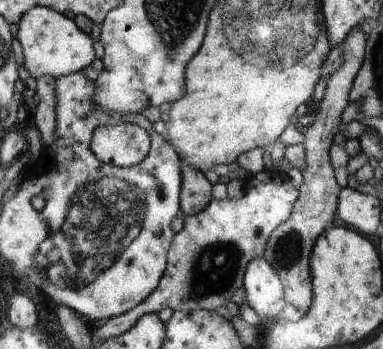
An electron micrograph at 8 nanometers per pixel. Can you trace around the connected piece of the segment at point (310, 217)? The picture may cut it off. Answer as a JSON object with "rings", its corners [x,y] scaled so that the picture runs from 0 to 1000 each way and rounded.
{"rings":[[[945,69],[930,72],[924,83],[914,86],[909,103],[901,109],[896,126],[896,186],[875,209],[864,212],[851,246],[846,281],[830,295],[822,295],[825,304],[836,304],[836,324],[828,327],[822,347],[815,355],[791,370],[796,384],[796,398],[791,404],[796,424],[796,473],[786,487],[791,519],[783,539],[778,539],[781,559],[768,582],[752,630],[739,636],[726,653],[721,653],[721,659],[705,668],[687,734],[702,754],[708,754],[728,785],[728,794],[736,799],[742,842],[747,842],[747,865],[765,871],[773,883],[781,883],[794,894],[809,883],[809,865],[815,865],[815,814],[809,814],[807,765],[815,708],[836,670],[869,650],[869,636],[883,613],[885,564],[893,539],[888,539],[877,521],[877,507],[872,507],[872,484],[862,470],[859,430],[862,415],[869,410],[872,387],[885,378],[883,364],[890,352],[893,321],[898,321],[898,309],[911,301],[911,275],[924,246],[927,223],[935,218],[935,206],[945,195],[945,183],[956,166],[958,112],[956,103],[950,103],[950,92],[945,92],[943,74]]]}

